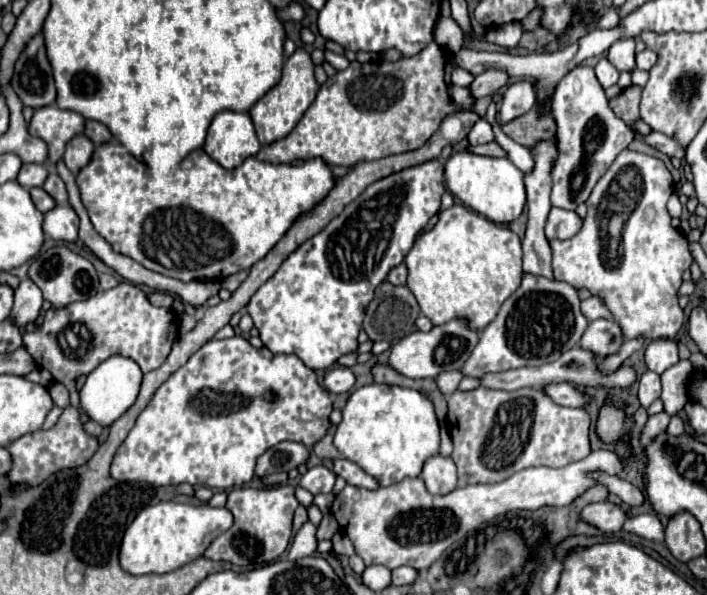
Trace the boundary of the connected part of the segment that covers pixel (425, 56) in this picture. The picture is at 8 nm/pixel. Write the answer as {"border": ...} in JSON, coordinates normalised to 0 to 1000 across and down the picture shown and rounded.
{"border":[[[620,72],[605,76],[588,96],[563,99],[560,106],[523,103],[512,109],[506,103],[498,103],[492,116],[478,119],[453,146],[450,163],[436,180],[421,210],[402,234],[371,247],[362,264],[379,274],[413,274],[424,267],[455,264],[464,277],[504,277],[512,271],[529,271],[549,261],[588,254],[611,230],[631,193],[648,187],[648,176],[634,173],[628,113],[631,86]]]}

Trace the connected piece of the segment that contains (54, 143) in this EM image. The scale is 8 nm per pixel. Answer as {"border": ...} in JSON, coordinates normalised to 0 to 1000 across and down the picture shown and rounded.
{"border":[[[65,176],[48,187],[40,220],[45,230],[57,230],[68,244],[71,274],[79,274],[93,250],[93,240],[119,224],[122,200],[113,190],[82,183],[79,176]]]}

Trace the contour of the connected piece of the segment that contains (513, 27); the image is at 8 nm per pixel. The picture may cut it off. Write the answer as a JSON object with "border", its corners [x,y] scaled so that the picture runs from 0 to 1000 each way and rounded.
{"border":[[[724,35],[724,39],[707,42],[707,45],[690,49],[687,69],[690,69],[690,72],[702,72],[702,76],[716,79],[716,82],[724,82],[724,79],[733,76],[736,59],[738,59],[738,42],[736,42],[736,35]]]}

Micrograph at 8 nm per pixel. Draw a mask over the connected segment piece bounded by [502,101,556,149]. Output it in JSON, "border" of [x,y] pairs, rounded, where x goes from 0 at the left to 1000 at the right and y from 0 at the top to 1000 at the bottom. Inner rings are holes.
{"border":[[[758,170],[752,187],[741,190],[730,203],[721,203],[710,213],[710,220],[738,247],[755,250],[764,237],[786,234],[786,203],[781,197],[781,183]]]}

